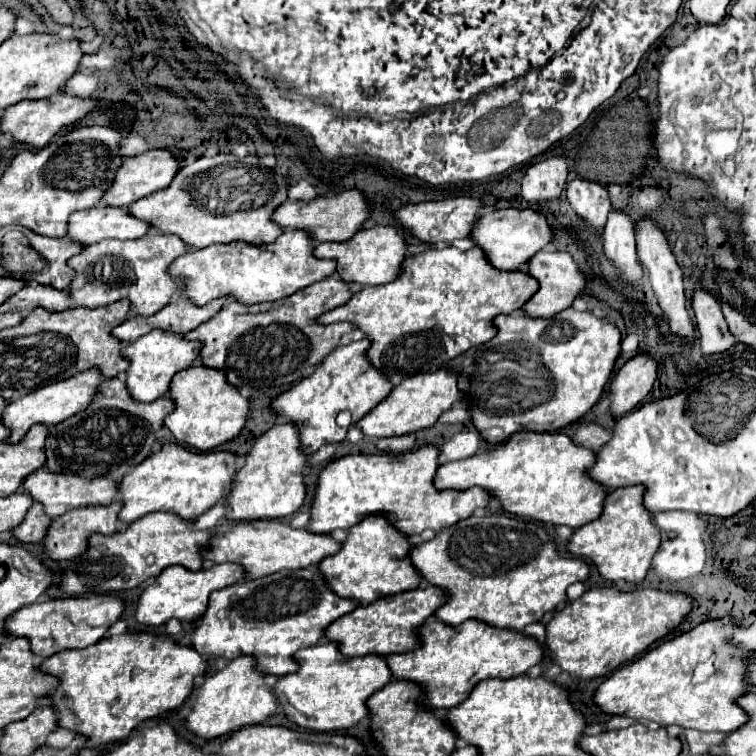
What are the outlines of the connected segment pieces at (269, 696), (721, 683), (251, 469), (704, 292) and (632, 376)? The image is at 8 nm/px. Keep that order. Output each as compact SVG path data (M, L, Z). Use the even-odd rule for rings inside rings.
M241 655L233 659L219 673L205 677L205 683L199 687L197 703L187 717L187 727L203 739L213 739L221 735L229 735L247 725L259 725L267 721L275 711L281 709L273 687L267 683L267 673L263 673L253 655Z
M735 617L705 621L617 669L597 687L593 701L609 715L627 715L639 721L655 721L663 727L683 725L687 729L699 731L735 731L749 721L749 715L737 707L737 699L751 689L747 681L747 663L737 653L739 649L729 641L735 631ZM711 653L717 655L715 665L719 673L705 683L695 683L695 665L705 661Z
M295 423L273 425L263 433L247 455L247 463L239 469L233 491L227 497L231 511L229 519L283 519L301 509L307 497L303 471L309 467L311 455L301 451L299 429Z
M701 283L693 289L693 313L701 335L701 349L705 353L721 353L735 343L735 337L721 315L717 297Z
M639 353L629 359L611 381L611 411L615 415L637 407L657 379L657 359Z

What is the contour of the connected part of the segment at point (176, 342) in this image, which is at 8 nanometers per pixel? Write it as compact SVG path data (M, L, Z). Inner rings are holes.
M153 329L149 335L133 343L127 343L125 357L131 361L127 369L127 375L129 375L127 387L133 399L147 403L147 401L155 401L159 397L169 395L173 375L185 367L191 367L193 361L197 361L201 349L203 349L201 341L191 341L191 339L185 339L181 333L163 331L163 329Z

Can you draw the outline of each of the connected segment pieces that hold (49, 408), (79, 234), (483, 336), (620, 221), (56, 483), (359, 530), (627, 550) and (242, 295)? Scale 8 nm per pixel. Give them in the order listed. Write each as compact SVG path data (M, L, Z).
M93 367L85 373L73 375L69 379L63 381L55 381L51 385L45 385L25 397L21 397L19 401L9 403L9 409L5 409L3 421L5 425L11 427L11 437L9 443L17 443L23 439L23 435L29 431L31 425L35 423L45 423L45 425L53 425L53 423L61 423L63 419L69 419L73 415L77 415L77 411L85 411L85 407L89 407L89 403L93 403L93 399L97 399L99 395L99 385L103 383L103 375L99 371L99 367Z
M99 203L97 207L71 215L67 237L83 245L93 245L103 239L139 239L151 229L149 223L133 217L125 207Z
M443 247L443 249L429 249L425 253L413 255L405 259L405 267L399 279L385 283L385 285L373 285L363 287L359 293L353 295L353 299L329 313L325 313L319 323L335 323L335 321L351 321L361 331L367 331L371 339L369 359L371 363L387 375L393 383L399 383L401 379L435 371L437 365L443 365L457 355L465 353L469 347L481 345L491 341L497 335L497 327L493 319L503 313L519 311L533 293L537 293L539 281L531 277L525 271L501 271L493 267L481 247L471 247L467 251L461 251L457 247Z
M623 209L609 211L603 239L605 239L605 253L619 267L621 279L637 285L641 281L643 271L637 265L633 221L629 219L629 215Z
M39 469L25 479L23 487L35 501L43 503L45 513L49 517L57 517L57 515L63 515L65 511L81 507L81 505L91 505L91 503L109 505L109 503L113 503L115 493L119 491L119 481L115 481L107 475L97 475L95 479L85 479L85 477L73 475L73 473L53 473L49 469Z
M369 515L357 527L351 527L349 537L337 555L321 561L321 571L329 577L329 585L347 599L357 599L359 605L369 605L381 597L397 595L409 589L417 589L423 579L415 565L409 561L413 545L409 537L401 533L385 515Z
M621 487L613 489L605 499L605 509L599 519L579 527L569 543L569 551L575 557L583 557L597 565L603 579L617 583L621 579L639 583L651 569L651 561L661 545L661 529L653 523L653 513L643 505L645 487Z
M285 229L285 233L275 243L267 245L233 241L211 245L205 249L193 249L173 261L171 275L187 279L183 295L199 305L205 305L211 299L223 295L233 295L237 301L243 301L247 305L261 301L277 301L335 273L337 263L333 259L317 259L313 255L315 247L317 241L313 241L313 235L309 235L309 231Z

